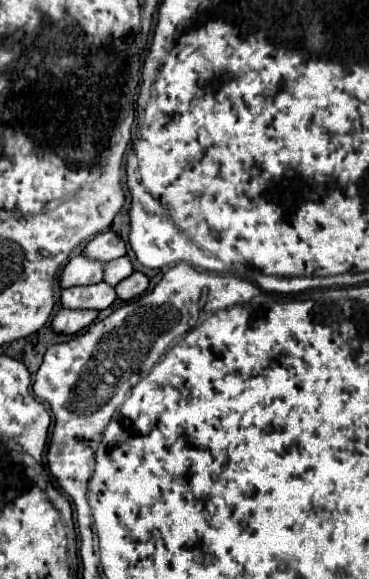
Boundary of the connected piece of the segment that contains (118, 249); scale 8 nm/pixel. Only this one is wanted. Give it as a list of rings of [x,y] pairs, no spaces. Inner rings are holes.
[[[104,232],[104,234],[98,234],[94,236],[82,250],[82,254],[86,258],[92,258],[92,260],[98,260],[98,262],[110,262],[110,260],[116,260],[120,256],[126,254],[126,244],[114,234],[114,232]]]

